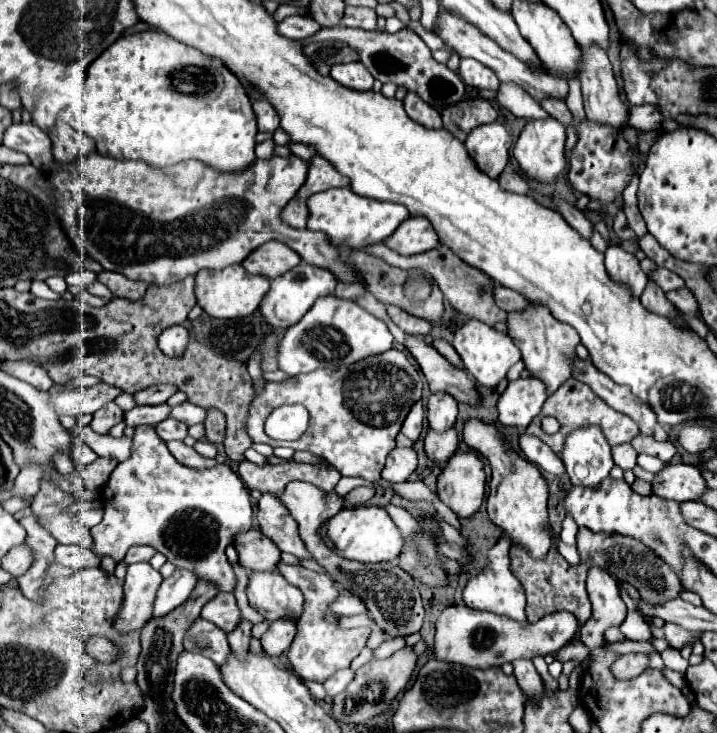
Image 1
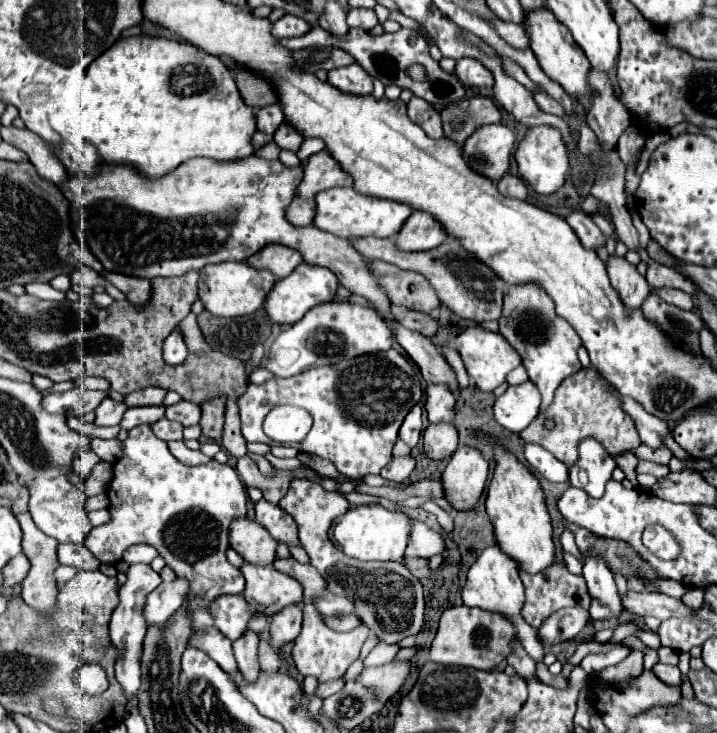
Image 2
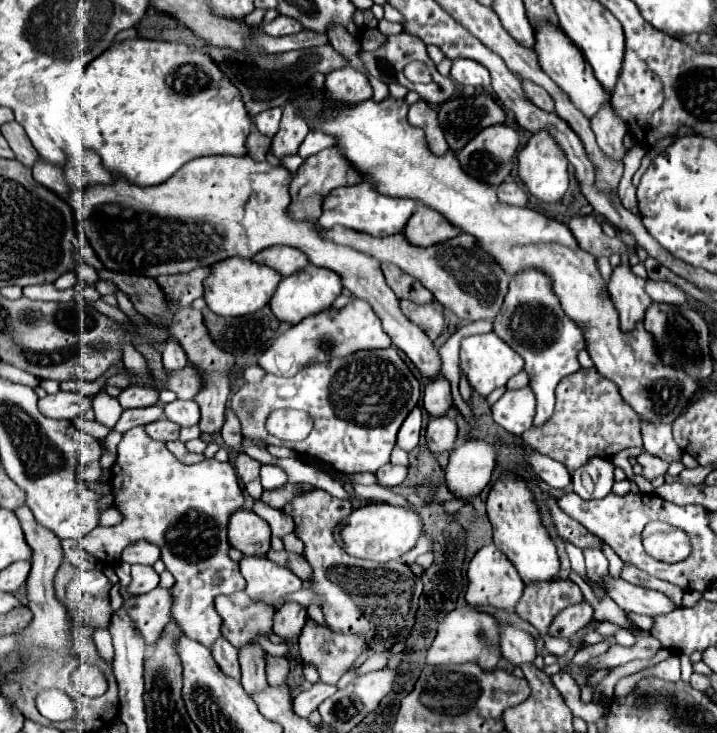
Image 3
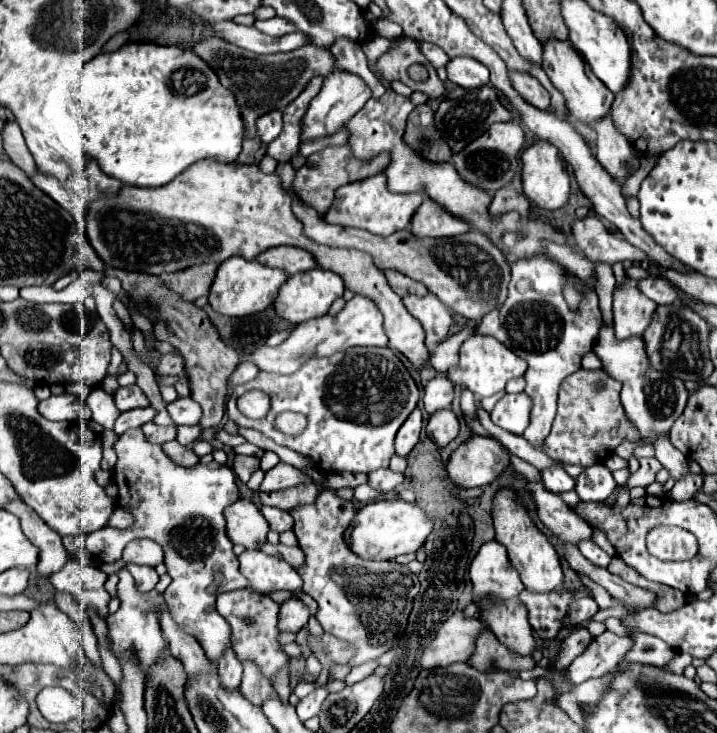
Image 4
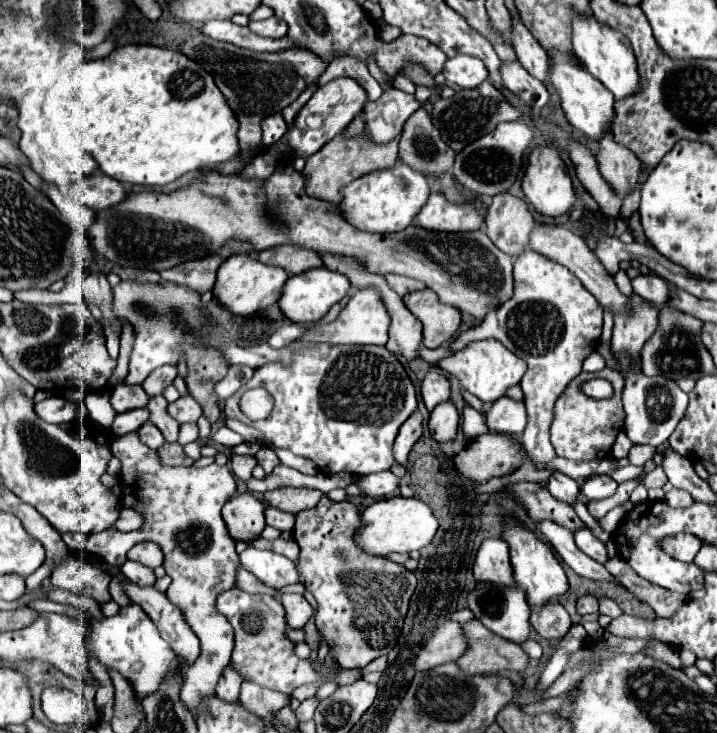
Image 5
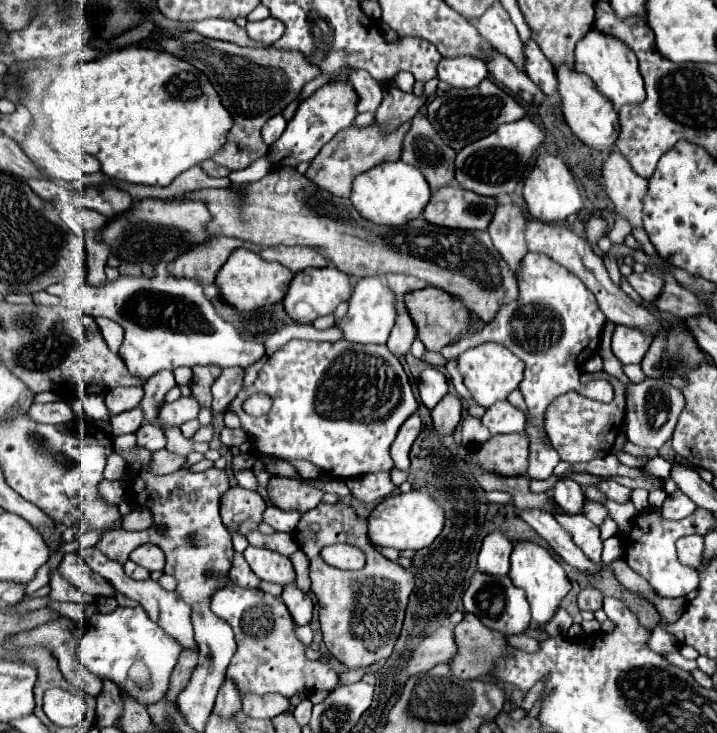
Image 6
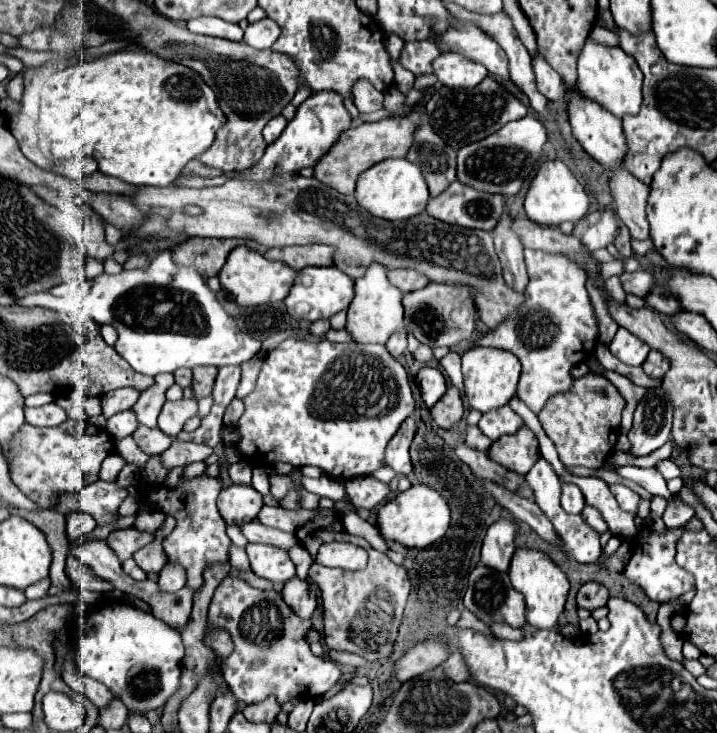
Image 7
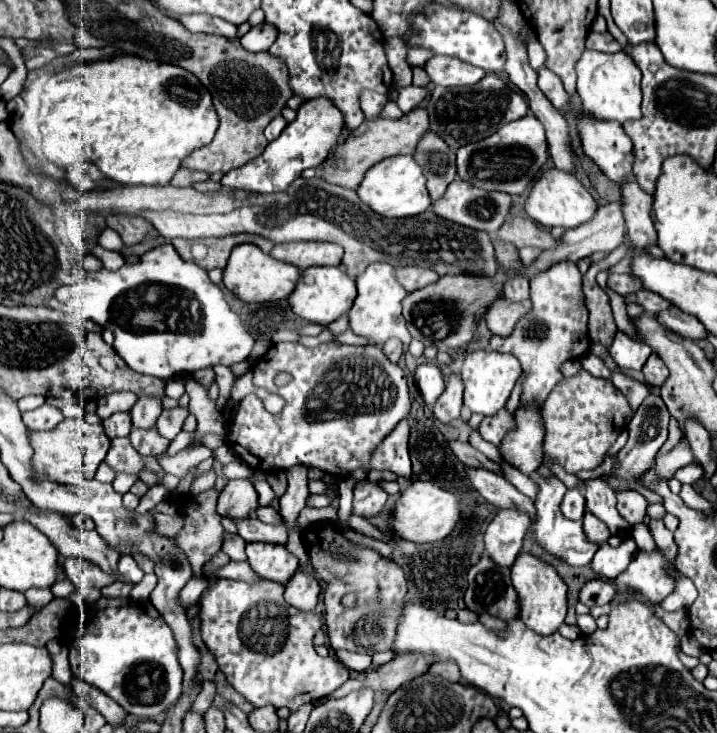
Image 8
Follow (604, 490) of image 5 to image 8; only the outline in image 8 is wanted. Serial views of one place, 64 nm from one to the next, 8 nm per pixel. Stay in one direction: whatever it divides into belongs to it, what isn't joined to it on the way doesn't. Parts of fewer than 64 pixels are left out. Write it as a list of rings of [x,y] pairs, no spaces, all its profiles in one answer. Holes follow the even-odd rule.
[[[620,490],[616,492],[618,496],[618,512],[634,526],[636,522],[644,520],[646,514],[646,506],[648,502],[644,500],[644,496],[640,496],[634,490]]]

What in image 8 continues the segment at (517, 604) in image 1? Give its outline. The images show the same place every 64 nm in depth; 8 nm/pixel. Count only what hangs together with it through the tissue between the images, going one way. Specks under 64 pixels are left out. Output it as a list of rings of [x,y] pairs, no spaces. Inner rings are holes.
[[[498,510],[484,536],[486,556],[490,556],[496,566],[510,568],[522,550],[522,540],[528,530],[528,514],[518,510]]]

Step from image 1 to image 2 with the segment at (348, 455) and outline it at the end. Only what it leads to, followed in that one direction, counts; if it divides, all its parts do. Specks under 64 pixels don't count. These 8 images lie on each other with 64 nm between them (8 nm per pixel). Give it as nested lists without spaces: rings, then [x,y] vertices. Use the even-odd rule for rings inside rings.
[[[392,348],[386,352],[362,354],[358,358],[344,360],[334,366],[310,368],[292,378],[272,378],[264,384],[250,384],[246,394],[240,398],[238,406],[244,438],[248,442],[264,442],[264,444],[274,444],[262,432],[264,416],[274,408],[274,404],[298,404],[306,408],[314,418],[312,430],[304,440],[292,446],[298,446],[299,452],[310,452],[320,458],[328,458],[336,466],[336,470],[348,478],[364,478],[366,474],[378,474],[388,464],[388,460],[392,458],[392,446],[398,438],[400,424],[412,410],[412,406],[420,402],[420,398],[422,398],[422,386],[418,372],[414,372],[414,366],[406,356],[402,356],[398,350]]]

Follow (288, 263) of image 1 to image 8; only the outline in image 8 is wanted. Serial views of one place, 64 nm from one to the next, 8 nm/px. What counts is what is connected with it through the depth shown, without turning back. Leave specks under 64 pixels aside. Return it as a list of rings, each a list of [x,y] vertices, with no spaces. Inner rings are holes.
[[[290,242],[276,244],[270,256],[306,270],[310,266],[340,266],[342,252],[344,250],[338,244],[330,242]]]

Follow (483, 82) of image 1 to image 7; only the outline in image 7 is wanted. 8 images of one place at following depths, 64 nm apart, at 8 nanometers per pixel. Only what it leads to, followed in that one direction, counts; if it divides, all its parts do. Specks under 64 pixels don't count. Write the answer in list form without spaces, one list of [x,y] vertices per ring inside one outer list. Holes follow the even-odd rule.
[[[450,52],[434,60],[434,74],[448,88],[472,88],[488,76],[488,70],[478,62]]]

